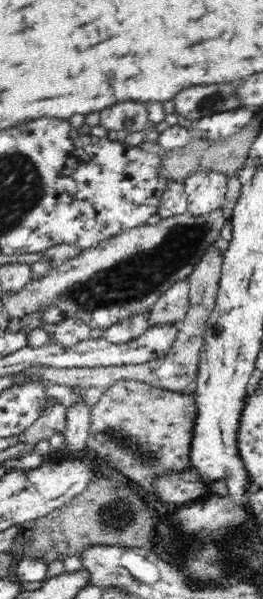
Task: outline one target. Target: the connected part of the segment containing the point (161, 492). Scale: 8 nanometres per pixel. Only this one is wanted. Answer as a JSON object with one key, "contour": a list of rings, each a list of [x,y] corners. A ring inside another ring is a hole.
{"contour":[[[195,470],[183,474],[167,474],[155,480],[158,500],[184,505],[202,499],[211,490],[211,484],[203,481]]]}

